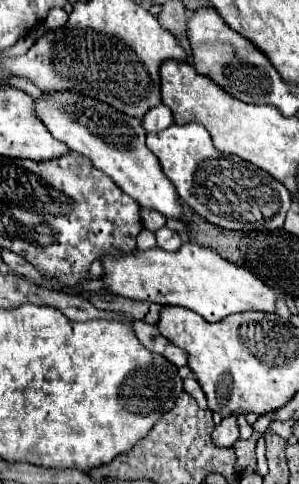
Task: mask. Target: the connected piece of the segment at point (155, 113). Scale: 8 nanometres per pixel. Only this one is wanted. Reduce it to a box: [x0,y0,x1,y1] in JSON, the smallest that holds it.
[143,105,173,131]

